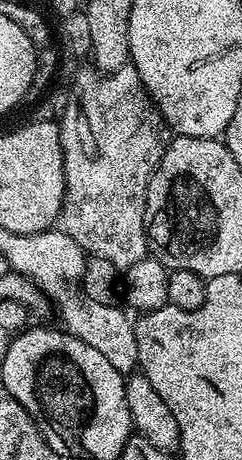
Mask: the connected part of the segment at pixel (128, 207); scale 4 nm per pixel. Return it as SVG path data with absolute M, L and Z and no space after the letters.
M133 64L124 65L120 70L107 72L105 74L98 71L93 66L82 68L74 76L74 88L72 87L72 103L68 106L66 115L62 117L58 124L60 130L60 146L64 154L64 202L62 203L62 214L60 217L61 231L66 232L76 243L81 246L82 251L90 256L100 256L112 262L116 270L131 268L136 262L147 259L148 241L146 238L146 191L150 185L152 174L158 169L158 163L164 158L166 148L170 145L172 133L166 127L165 120L158 113L158 107L152 102L152 98L146 93L144 82L140 82L140 74L134 69Z

